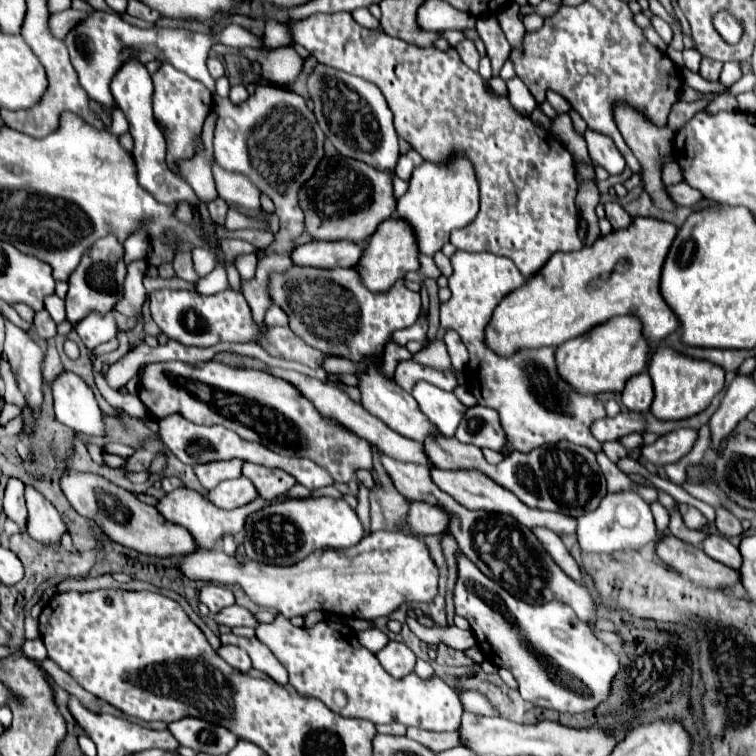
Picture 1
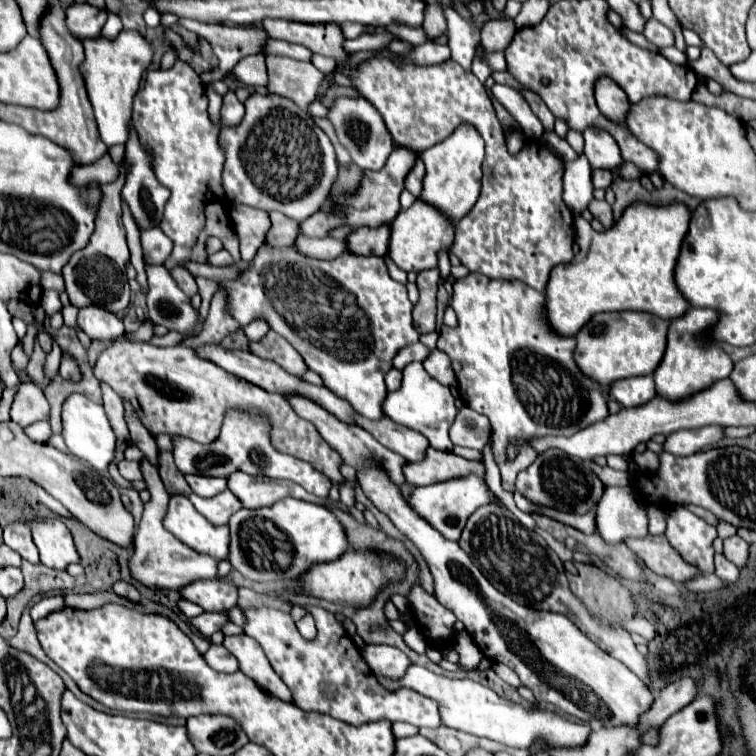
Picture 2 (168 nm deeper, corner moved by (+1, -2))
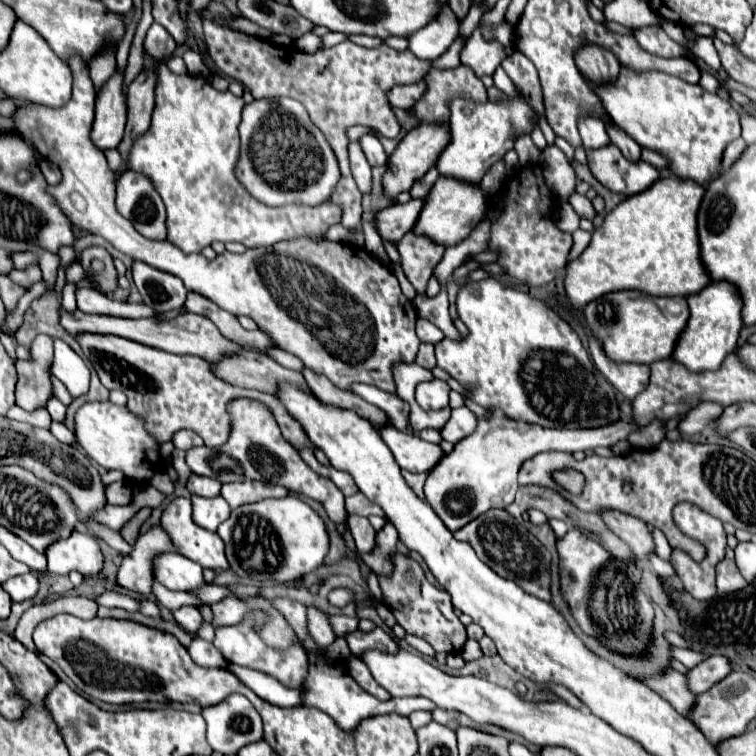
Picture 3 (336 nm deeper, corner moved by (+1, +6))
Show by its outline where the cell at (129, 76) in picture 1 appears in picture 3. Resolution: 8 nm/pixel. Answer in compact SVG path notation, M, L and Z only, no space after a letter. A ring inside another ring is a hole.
M123 172L117 182L117 212L131 220L135 230L149 240L167 240L165 206L155 188L137 172Z

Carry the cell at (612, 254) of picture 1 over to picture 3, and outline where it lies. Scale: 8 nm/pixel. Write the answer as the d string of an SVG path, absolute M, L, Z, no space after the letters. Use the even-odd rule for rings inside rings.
M669 176L657 180L645 192L625 198L615 210L605 216L603 224L593 232L591 244L585 248L585 252L577 260L567 264L565 292L571 306L583 308L591 300L607 292L617 292L619 288L635 288L651 296L689 296L703 290L711 282L711 276L701 262L697 236L697 210L703 194L705 188L701 184L683 180L679 176Z

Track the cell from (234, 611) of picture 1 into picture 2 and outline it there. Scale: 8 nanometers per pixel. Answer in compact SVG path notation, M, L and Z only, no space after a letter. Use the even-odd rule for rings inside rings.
M203 612L201 616L191 618L189 622L193 624L193 628L197 628L203 636L209 638L213 632L221 630L229 622L229 616L225 612Z

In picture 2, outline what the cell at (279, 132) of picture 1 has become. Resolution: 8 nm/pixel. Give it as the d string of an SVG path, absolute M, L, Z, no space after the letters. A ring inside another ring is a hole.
M253 92L245 100L245 116L237 126L225 126L219 132L219 146L225 154L223 190L233 204L247 204L261 210L279 210L297 222L307 220L327 200L333 180L337 176L337 158L329 136L315 126L315 122L297 104L285 96Z

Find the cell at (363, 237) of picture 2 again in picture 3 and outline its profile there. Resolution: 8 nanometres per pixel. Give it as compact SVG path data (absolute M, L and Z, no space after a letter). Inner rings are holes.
M409 200L407 204L393 204L391 208L385 208L377 214L375 226L383 240L401 240L407 232L413 230L421 210L423 200Z

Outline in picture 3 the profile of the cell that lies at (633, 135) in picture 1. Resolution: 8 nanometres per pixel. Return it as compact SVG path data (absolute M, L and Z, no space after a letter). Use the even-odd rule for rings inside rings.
M585 44L575 50L575 64L583 76L591 76L591 80L615 80L619 76L619 60L605 48L595 44Z

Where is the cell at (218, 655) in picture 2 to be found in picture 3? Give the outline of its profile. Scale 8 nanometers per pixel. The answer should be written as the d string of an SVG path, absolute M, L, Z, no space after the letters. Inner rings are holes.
M193 636L191 644L187 646L187 652L189 652L191 660L203 668L227 668L223 654L211 642L201 640L199 636Z

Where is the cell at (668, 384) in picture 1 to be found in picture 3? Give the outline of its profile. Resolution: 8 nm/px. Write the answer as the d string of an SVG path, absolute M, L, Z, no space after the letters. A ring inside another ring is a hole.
M713 280L701 292L687 296L687 300L691 308L691 318L677 342L673 358L677 358L689 370L717 370L725 360L725 356L737 348L737 338L743 328L741 320L743 300L739 288L725 280L719 282Z

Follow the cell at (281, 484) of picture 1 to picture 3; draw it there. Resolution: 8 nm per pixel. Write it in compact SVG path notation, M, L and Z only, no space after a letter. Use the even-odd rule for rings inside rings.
M239 482L239 484L223 484L221 496L227 500L227 504L233 508L239 508L243 504L259 502L265 498L281 498L287 496L287 490L283 486L263 484L263 482Z

